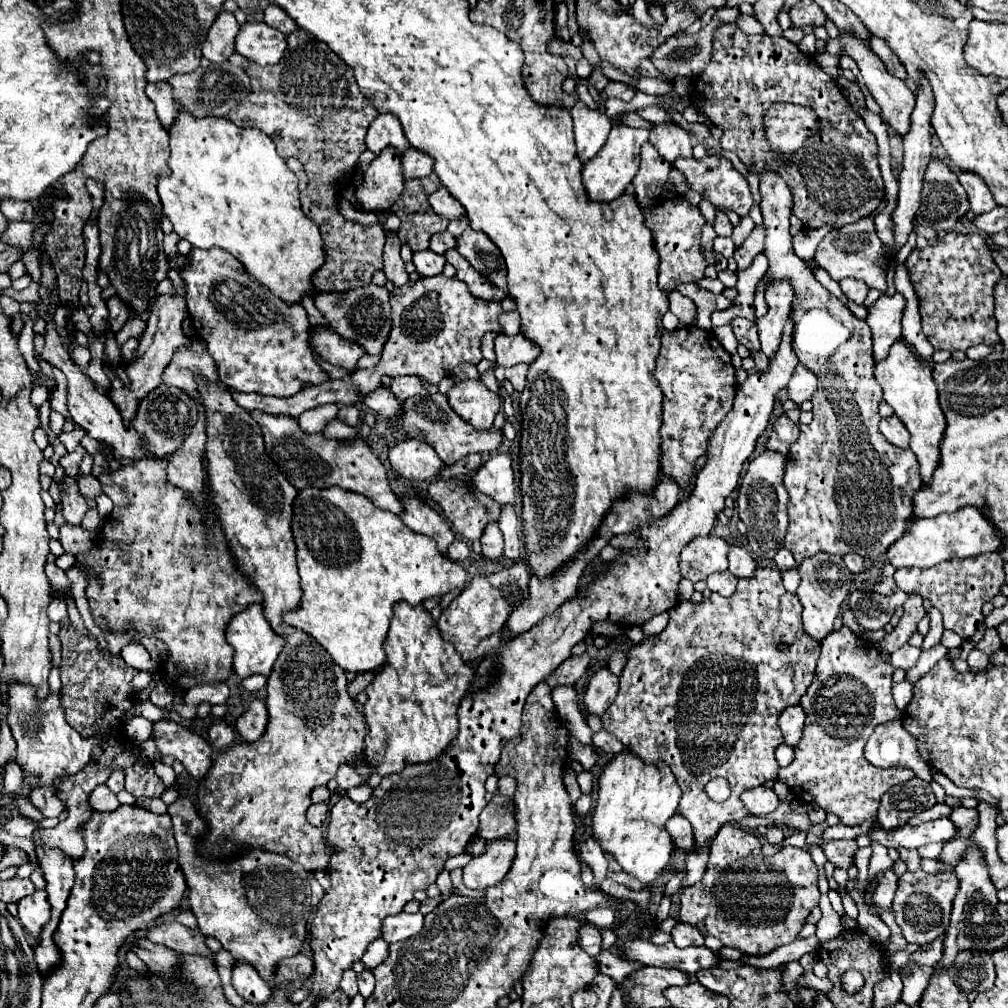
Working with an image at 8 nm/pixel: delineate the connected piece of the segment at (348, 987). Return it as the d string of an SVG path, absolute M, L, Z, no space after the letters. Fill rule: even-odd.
M346 969L344 971L344 977L340 981L340 989L348 995L348 997L354 997L358 993L358 985L356 985L356 973L352 969Z

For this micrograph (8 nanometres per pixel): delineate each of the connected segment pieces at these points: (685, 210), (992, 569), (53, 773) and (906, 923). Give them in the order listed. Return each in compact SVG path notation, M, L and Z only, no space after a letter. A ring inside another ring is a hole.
M676 195L676 199L664 199L660 203L654 203L650 209L644 209L646 213L646 225L654 235L654 247L660 257L660 269L658 269L658 283L660 289L666 293L674 291L680 283L694 283L704 277L706 261L700 253L700 233L706 223L700 209L690 205L682 195Z
M982 553L980 557L968 557L964 561L944 561L928 569L898 569L894 581L908 593L918 593L928 599L932 607L942 611L944 627L958 633L962 639L970 639L984 623L982 605L1000 593L1004 585L1004 561L998 553Z
M12 685L8 691L8 723L18 743L16 763L24 771L24 783L30 791L38 787L56 789L62 777L84 769L92 759L94 747L104 737L104 733L96 733L96 736L85 739L78 731L74 731L64 719L60 693L50 693L44 701L36 701L34 689L28 689L24 685Z
M922 869L914 873L904 873L898 881L898 891L894 897L894 917L898 927L902 929L902 935L908 943L916 945L928 945L934 939L938 939L950 921L950 911L952 911L952 901L958 891L958 877L956 873L926 873Z

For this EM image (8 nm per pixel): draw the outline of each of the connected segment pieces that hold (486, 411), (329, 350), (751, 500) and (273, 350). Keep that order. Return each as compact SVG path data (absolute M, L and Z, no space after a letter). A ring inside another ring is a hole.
M462 381L448 391L452 409L476 429L492 429L492 421L500 409L500 399L486 389L482 381Z
M316 327L310 333L310 343L318 351L322 359L336 367L344 367L348 371L358 369L358 359L364 357L364 349L356 345L354 341L342 339L338 333L334 333L330 327Z
M764 451L760 457L750 461L748 471L742 477L740 489L738 489L738 517L748 527L748 533L746 533L748 545L756 557L766 561L770 561L776 555L776 551L782 547L784 533L788 527L788 515L786 515L788 493L782 485L784 465L786 465L786 455Z
M192 249L190 251L190 267L182 269L182 279L188 285L188 313L192 317L192 325L196 333L206 343L216 367L220 381L236 391L256 391L262 395L290 397L302 389L302 385L320 385L328 379L328 375L316 365L310 345L308 333L312 329L308 315L302 305L284 305L272 291L258 281L252 281L246 271L236 271L236 261L230 253L222 249Z

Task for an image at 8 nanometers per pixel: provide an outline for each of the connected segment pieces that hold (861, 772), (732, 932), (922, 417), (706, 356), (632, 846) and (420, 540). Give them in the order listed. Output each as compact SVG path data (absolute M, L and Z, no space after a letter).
M842 627L840 631L832 631L822 643L822 655L818 659L818 667L814 673L814 681L804 693L800 705L806 711L806 727L802 733L802 741L794 747L794 761L780 769L778 777L792 789L792 793L804 803L816 803L826 813L834 813L842 819L844 825L858 825L862 821L876 821L880 797L892 787L906 783L914 773L910 769L888 767L880 769L866 761L864 745L874 731L876 725L900 717L900 711L892 699L892 663L884 661L878 647L860 635L854 635L850 629Z
M724 825L712 841L710 861L702 881L682 889L680 921L696 925L700 933L720 939L724 947L734 947L748 955L764 955L780 945L792 943L798 937L806 915L818 905L818 899L818 869L810 853L800 847L786 845L776 855L764 855L760 837L746 833L736 825Z
M896 341L880 363L876 363L876 381L884 391L884 401L894 409L894 413L904 421L910 433L910 449L916 453L920 463L920 475L924 483L932 481L932 473L940 465L940 441L944 439L946 419L938 405L936 383L932 381L932 367L922 363L906 343Z
M694 325L664 331L654 375L664 391L664 427L660 429L662 471L666 477L676 479L682 489L688 489L696 459L706 453L716 425L732 411L736 381L730 353L712 331Z
M622 753L616 755L604 769L598 781L598 803L594 807L592 815L592 837L598 841L604 853L614 857L614 861L626 871L630 877L636 877L638 881L654 881L658 879L666 865L670 863L672 853L672 841L668 837L668 831L664 829L666 821L676 813L680 801L680 787L674 779L674 773L668 769L668 765L660 765L660 771L656 765L646 765L642 759L638 759L634 753Z
M328 487L328 489L302 489L294 501L294 517L292 517L292 533L294 533L294 541L298 547L298 571L300 571L300 579L302 579L302 607L296 613L286 613L284 621L308 635L312 635L332 657L332 661L336 661L336 665L340 665L340 669L344 669L350 675L358 675L358 673L366 673L372 671L376 667L380 667L386 659L386 651L384 651L384 641L388 635L388 625L392 619L392 607L398 601L406 601L410 605L420 605L424 599L436 597L436 595L446 595L454 589L462 589L466 585L466 571L456 563L450 561L446 555L442 555L436 549L436 541L432 541L432 537L420 535L410 531L400 517L384 511L384 509L376 509L376 505L372 505L370 499L360 497L356 493L348 493L344 489L336 489L336 487Z

